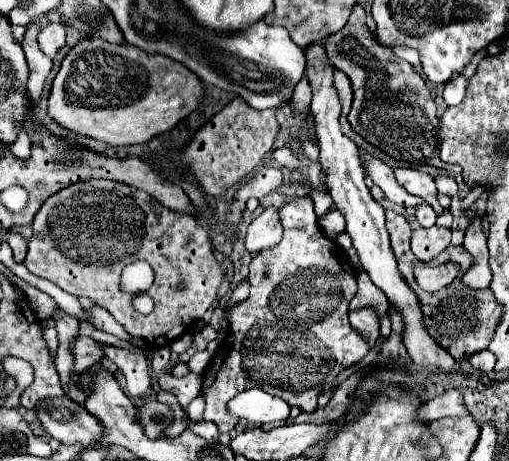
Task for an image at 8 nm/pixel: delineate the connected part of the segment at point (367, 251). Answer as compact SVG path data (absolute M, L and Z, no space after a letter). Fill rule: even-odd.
M311 44L307 48L307 70L305 76L309 80L309 86L313 88L313 100L311 100L311 116L315 120L317 136L319 136L319 146L321 146L321 156L319 162L327 170L327 186L329 194L335 202L335 206L345 214L347 220L347 234L353 238L353 248L359 252L361 266L367 270L371 282L385 292L391 304L399 308L405 320L405 336L403 342L407 346L407 352L415 366L421 368L439 368L443 372L451 372L455 366L455 360L445 352L423 328L421 324L421 310L419 310L419 300L413 294L413 290L405 284L397 270L395 256L389 246L389 234L385 228L385 210L371 198L369 188L365 186L363 178L363 166L359 162L359 152L357 146L343 134L339 126L339 114L341 114L341 104L337 98L337 90L333 84L333 66L325 54L323 44Z

